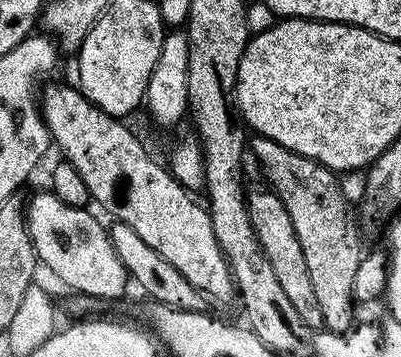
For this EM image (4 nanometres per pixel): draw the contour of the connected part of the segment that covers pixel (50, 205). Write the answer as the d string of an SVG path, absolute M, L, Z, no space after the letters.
M43 190L43 192L36 193L31 200L28 200L24 211L26 213L26 229L41 267L43 269L46 267L60 283L67 284L72 290L71 293L80 296L95 296L99 302L118 300L125 294L128 277L124 262L120 262L120 258L110 242L107 225L105 223L102 225L90 213L90 210L68 206L64 202L60 202L60 198L56 198L53 192Z

